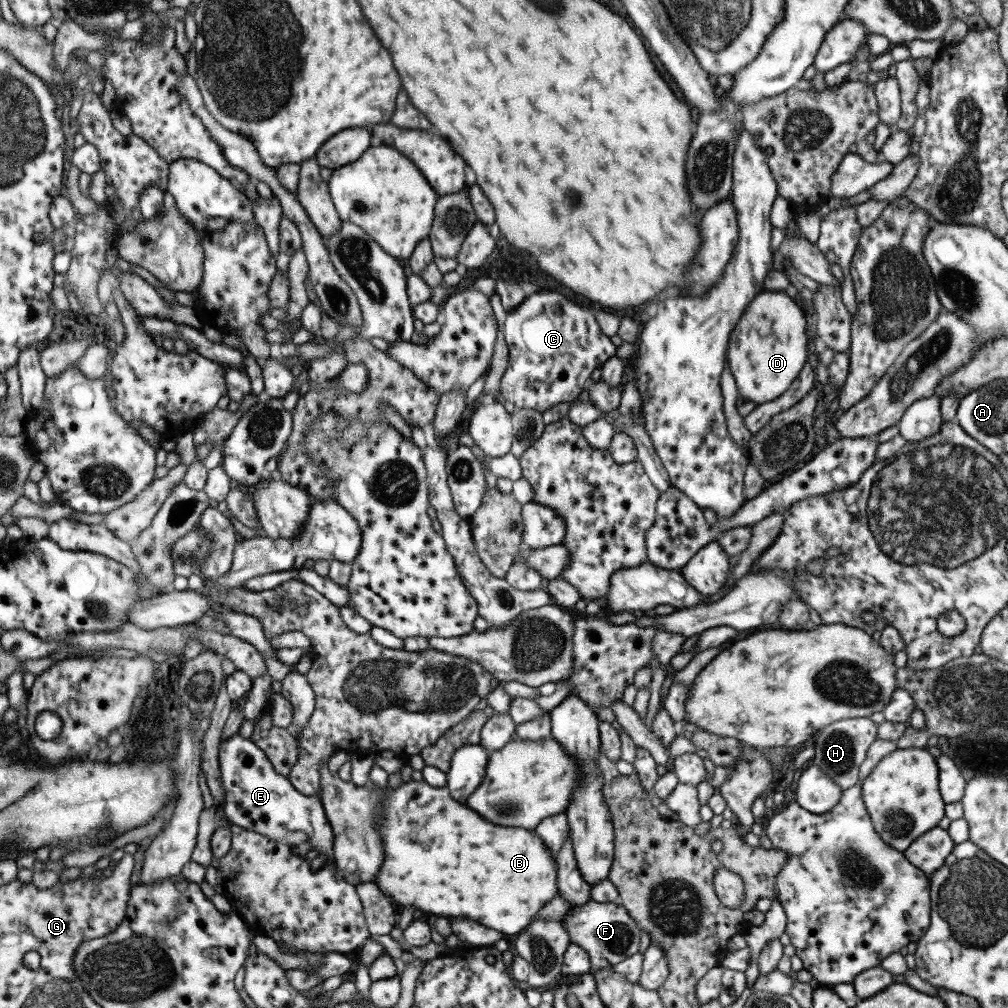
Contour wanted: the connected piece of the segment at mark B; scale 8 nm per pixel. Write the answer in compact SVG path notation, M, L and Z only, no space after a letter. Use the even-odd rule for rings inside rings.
M411 779L392 792L372 783L366 786L380 798L378 834L385 856L374 883L393 905L413 906L425 914L453 920L477 920L512 937L531 922L539 906L556 895L554 857L531 832L493 826L453 800L445 787L432 787L425 781Z

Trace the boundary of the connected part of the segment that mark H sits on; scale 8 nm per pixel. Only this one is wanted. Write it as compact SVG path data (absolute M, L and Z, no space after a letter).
M868 717L848 718L832 722L817 734L815 742L810 742L814 752L810 764L817 766L842 790L851 788L859 784L859 764L863 762L870 744L876 738L876 724L873 724Z

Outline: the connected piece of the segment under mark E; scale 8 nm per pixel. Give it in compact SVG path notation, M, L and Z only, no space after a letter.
M234 734L222 740L218 749L221 786L224 790L224 804L220 808L230 824L293 847L301 842L309 842L312 855L325 854L326 861L333 861L332 828L318 795L305 796L297 792L285 776L273 771L265 754L250 739Z

